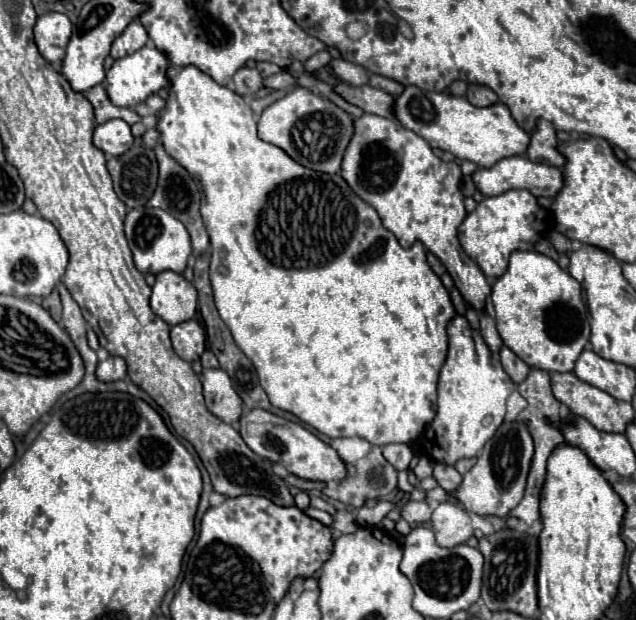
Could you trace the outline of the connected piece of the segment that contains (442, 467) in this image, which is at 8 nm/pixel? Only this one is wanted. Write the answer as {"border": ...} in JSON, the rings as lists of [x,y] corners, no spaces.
{"border":[[[435,463],[435,467],[433,467],[433,477],[437,479],[437,483],[439,483],[445,491],[455,489],[455,485],[459,485],[459,481],[461,481],[461,475],[457,473],[457,469],[451,467],[451,465],[445,465],[445,463]]]}

